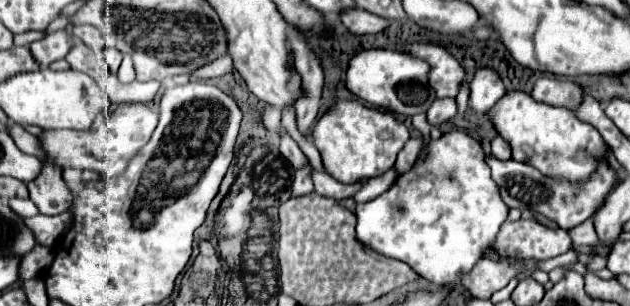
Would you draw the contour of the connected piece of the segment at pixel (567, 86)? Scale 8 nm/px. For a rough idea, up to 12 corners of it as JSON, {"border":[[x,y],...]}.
{"border":[[539,78],[531,96],[575,112],[585,90],[575,82]]}

